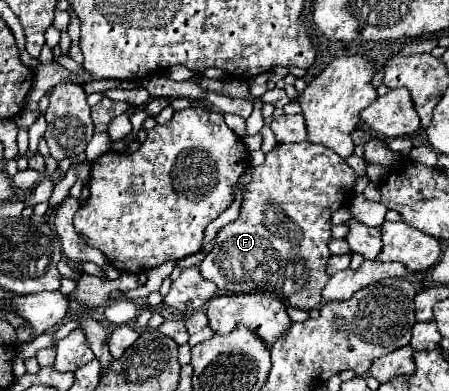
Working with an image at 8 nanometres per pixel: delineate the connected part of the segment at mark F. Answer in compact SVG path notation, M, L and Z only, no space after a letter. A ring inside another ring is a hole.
M309 141L277 145L271 153L267 153L265 163L253 169L253 179L247 185L241 207L241 217L217 233L217 245L201 263L201 277L235 295L263 293L303 311L315 309L321 303L321 291L329 281L325 271L327 259L331 257L327 247L331 239L329 219L331 213L343 207L343 203L353 195L351 185L355 185L355 173L335 151Z

